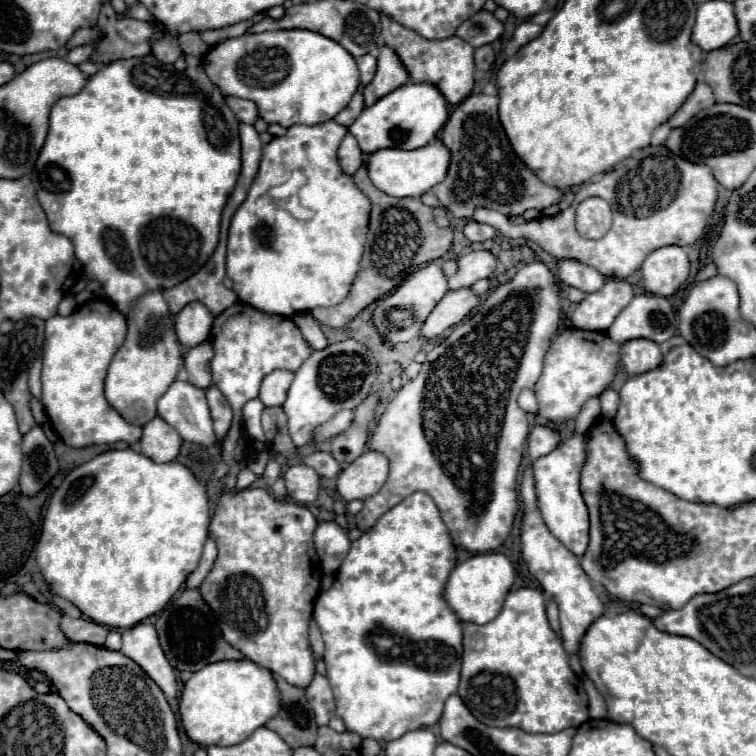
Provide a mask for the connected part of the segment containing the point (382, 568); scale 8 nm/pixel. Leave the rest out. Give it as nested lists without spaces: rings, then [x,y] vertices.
[[[416,492],[416,494],[410,494],[408,498],[404,498],[392,510],[388,510],[372,530],[364,532],[356,542],[352,542],[352,548],[346,554],[346,558],[344,558],[344,562],[342,562],[342,566],[336,574],[334,584],[330,586],[330,590],[326,590],[316,600],[316,606],[314,606],[314,618],[318,622],[318,628],[322,632],[322,640],[324,640],[324,646],[326,646],[324,648],[324,662],[326,662],[326,676],[330,680],[334,700],[336,700],[336,716],[342,718],[348,732],[354,732],[362,738],[374,738],[378,742],[390,742],[390,740],[396,740],[396,738],[404,736],[410,730],[434,726],[440,720],[446,698],[456,692],[458,682],[460,682],[462,624],[442,598],[444,584],[446,584],[448,574],[452,572],[454,564],[456,564],[456,548],[452,546],[452,540],[448,538],[448,528],[444,526],[442,518],[440,518],[440,512],[436,510],[436,504],[424,492]]]

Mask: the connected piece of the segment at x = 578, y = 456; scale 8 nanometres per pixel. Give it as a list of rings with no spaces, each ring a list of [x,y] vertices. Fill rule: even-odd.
[[[572,434],[558,444],[550,454],[534,462],[538,508],[548,530],[576,556],[582,556],[588,546],[588,508],[580,492],[580,472],[586,462],[588,434]]]

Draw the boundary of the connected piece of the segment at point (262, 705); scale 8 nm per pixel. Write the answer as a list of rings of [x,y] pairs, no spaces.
[[[244,660],[244,662],[214,662],[194,672],[178,698],[178,712],[182,720],[182,728],[186,736],[200,746],[234,746],[240,744],[252,730],[264,726],[272,714],[276,714],[276,706],[280,706],[280,698],[276,698],[276,682],[272,682],[270,670]]]

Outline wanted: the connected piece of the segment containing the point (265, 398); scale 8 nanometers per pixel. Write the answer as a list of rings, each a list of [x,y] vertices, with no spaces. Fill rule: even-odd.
[[[274,370],[272,374],[268,374],[268,376],[262,380],[258,400],[260,400],[266,408],[282,406],[284,400],[286,400],[286,394],[288,394],[288,386],[292,384],[292,378],[294,378],[294,374],[288,372],[288,370]]]

